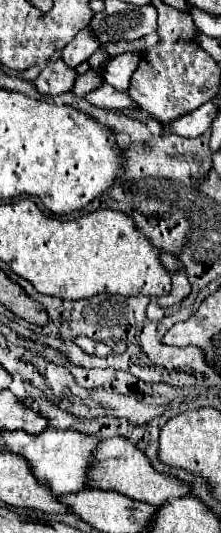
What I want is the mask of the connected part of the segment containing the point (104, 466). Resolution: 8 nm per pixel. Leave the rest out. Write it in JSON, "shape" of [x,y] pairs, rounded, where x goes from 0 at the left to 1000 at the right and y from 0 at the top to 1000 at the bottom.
{"shape":[[[502,820],[475,824],[448,842],[430,846],[430,876],[412,884],[412,914],[421,917],[520,917],[575,932],[602,932],[620,940],[656,940],[683,947],[756,947],[756,940],[792,940],[819,932],[855,932],[864,929],[864,910],[719,887],[692,880],[674,857],[611,839],[611,831],[575,820]]]}

